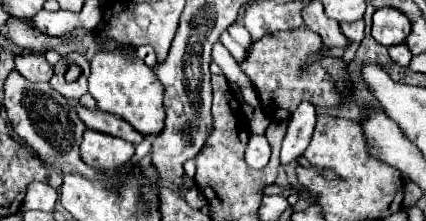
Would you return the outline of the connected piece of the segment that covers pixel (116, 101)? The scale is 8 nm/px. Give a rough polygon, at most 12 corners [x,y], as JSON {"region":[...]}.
{"region":[[132,46],[100,50],[88,92],[98,108],[158,136],[164,88]]}

